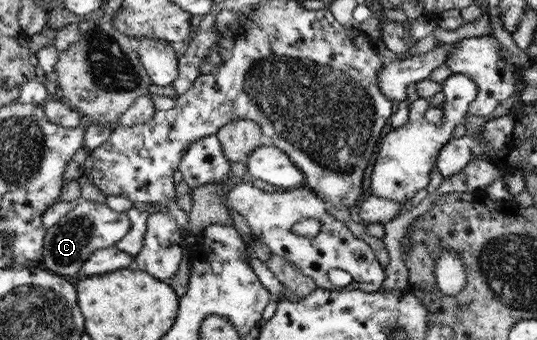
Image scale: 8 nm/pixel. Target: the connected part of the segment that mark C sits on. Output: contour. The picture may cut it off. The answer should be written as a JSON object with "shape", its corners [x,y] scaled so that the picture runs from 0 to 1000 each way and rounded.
{"shape":[[[158,588],[147,594],[110,653],[88,674],[84,726],[74,782],[114,812],[140,821],[151,803],[155,774],[182,732],[214,724],[218,709],[236,691],[244,647],[235,624],[207,618],[199,600]]]}

